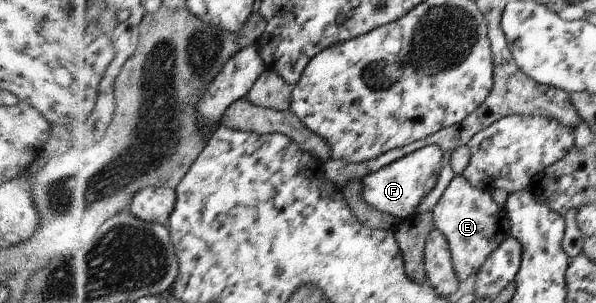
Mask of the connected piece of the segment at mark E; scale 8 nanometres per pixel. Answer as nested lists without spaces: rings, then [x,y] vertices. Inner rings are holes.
[[[455,175],[434,206],[432,215],[435,228],[446,235],[453,254],[454,269],[461,281],[478,274],[486,258],[510,236],[510,217],[506,206],[497,204],[490,191],[471,186],[463,175]]]

